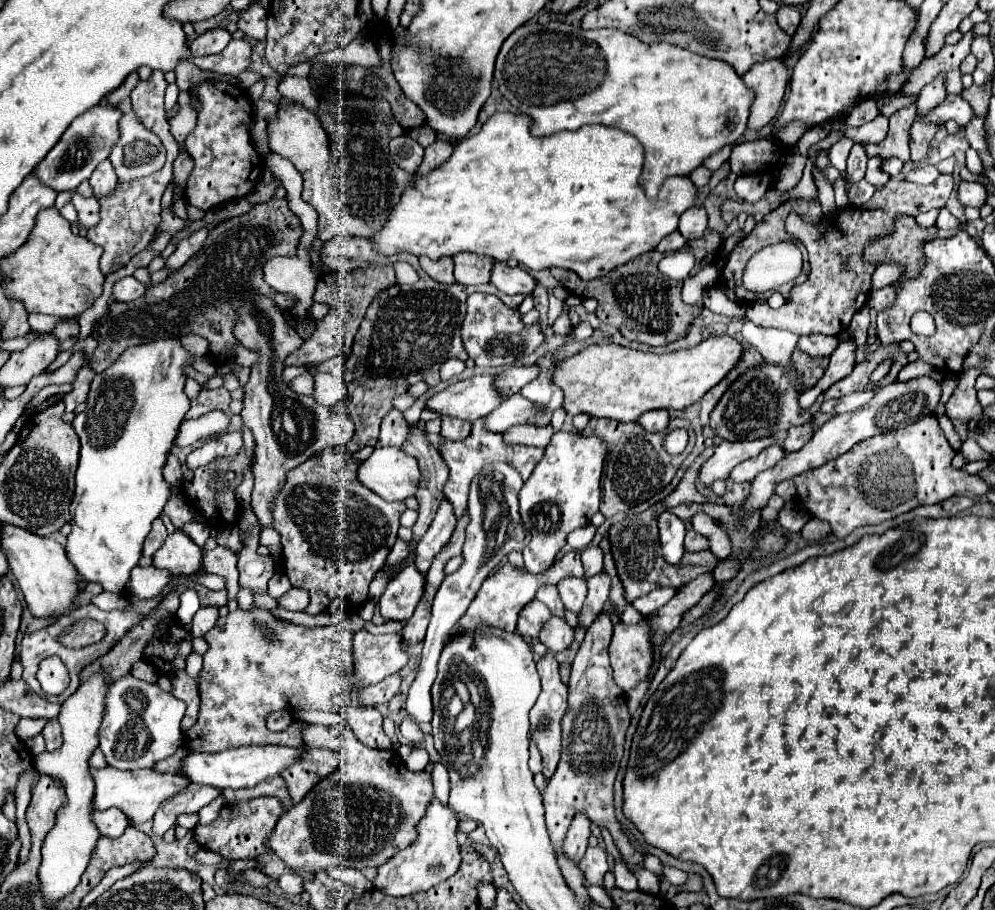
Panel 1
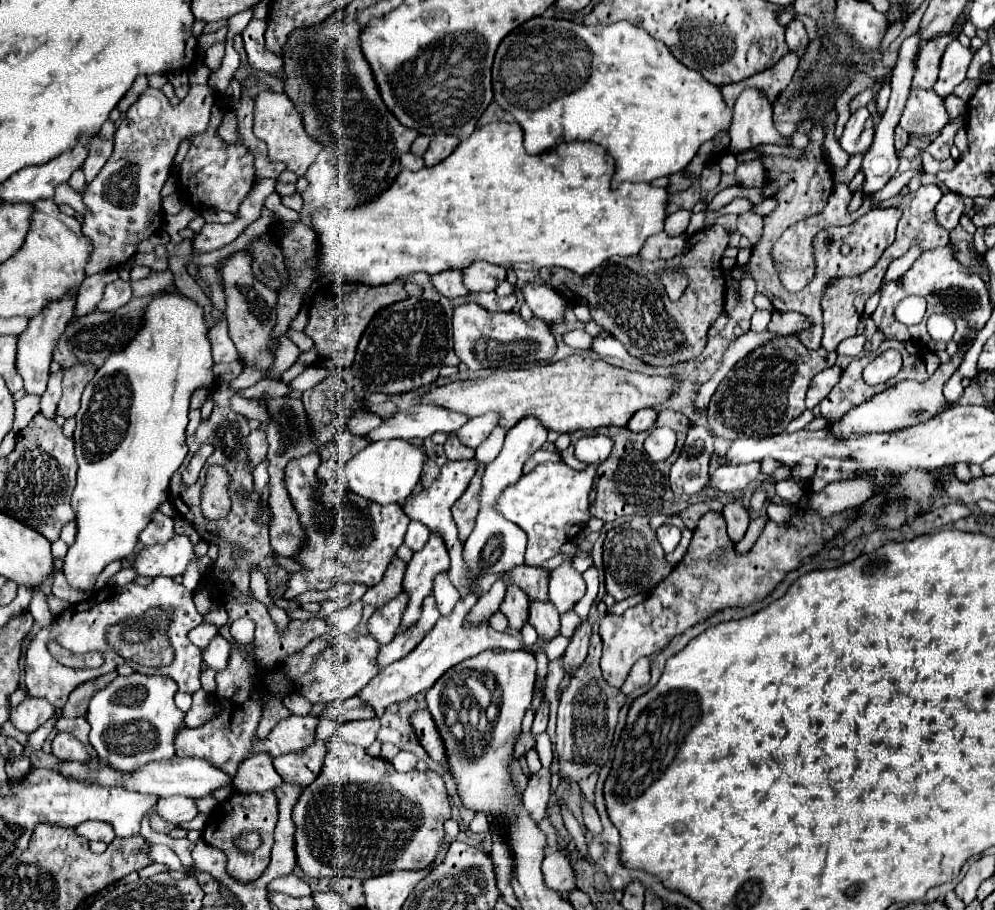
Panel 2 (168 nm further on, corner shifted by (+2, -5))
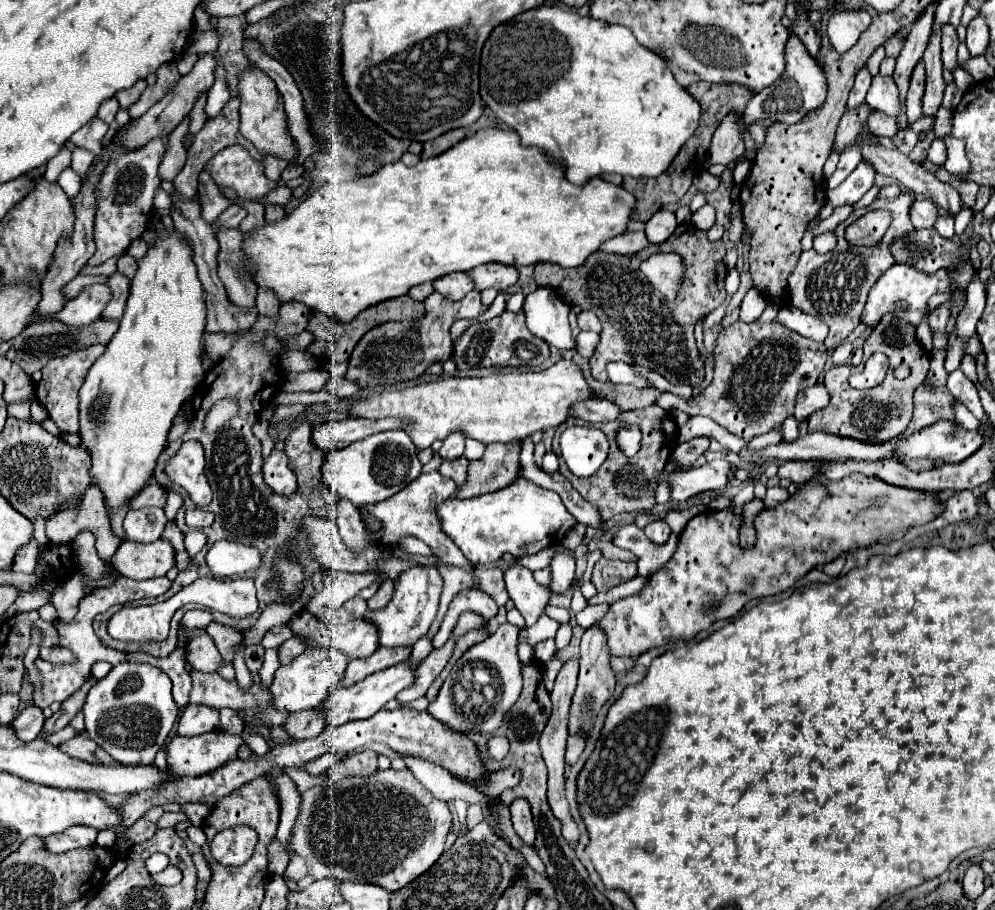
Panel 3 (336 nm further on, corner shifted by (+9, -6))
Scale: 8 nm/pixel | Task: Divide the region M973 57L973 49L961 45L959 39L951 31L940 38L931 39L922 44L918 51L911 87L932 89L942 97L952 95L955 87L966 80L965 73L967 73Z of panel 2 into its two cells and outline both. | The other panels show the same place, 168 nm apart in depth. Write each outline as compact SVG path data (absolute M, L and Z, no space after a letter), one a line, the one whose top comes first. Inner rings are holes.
M952 32L925 42L918 51L911 87L933 89L939 76L940 61L947 45L957 37Z
M953 39L945 48L940 61L939 76L932 90L942 97L952 95L955 87L966 80L965 73L973 57L973 49L961 45L959 39Z

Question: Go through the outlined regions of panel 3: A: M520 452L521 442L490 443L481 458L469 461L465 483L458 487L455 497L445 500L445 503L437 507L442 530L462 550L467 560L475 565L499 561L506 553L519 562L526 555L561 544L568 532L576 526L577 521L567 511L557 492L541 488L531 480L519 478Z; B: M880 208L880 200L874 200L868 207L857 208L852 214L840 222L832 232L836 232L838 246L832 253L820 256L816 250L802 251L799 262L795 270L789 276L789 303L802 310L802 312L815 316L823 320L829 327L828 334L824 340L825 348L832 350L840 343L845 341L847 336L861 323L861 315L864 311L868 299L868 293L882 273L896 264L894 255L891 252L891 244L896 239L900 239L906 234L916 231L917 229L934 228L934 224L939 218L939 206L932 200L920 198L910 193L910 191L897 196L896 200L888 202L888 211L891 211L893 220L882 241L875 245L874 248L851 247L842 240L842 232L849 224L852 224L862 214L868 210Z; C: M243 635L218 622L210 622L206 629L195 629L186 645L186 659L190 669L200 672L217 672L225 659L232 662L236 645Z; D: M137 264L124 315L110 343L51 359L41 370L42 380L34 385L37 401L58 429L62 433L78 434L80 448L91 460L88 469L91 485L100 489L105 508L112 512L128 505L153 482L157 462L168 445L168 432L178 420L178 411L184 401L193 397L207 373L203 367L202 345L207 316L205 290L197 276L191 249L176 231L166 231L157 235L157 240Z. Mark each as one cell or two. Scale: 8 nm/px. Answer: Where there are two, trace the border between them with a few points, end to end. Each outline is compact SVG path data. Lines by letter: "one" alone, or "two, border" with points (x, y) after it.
A: two, border (518, 478), (495, 491), (461, 499), (454, 497)
B: two, border (917, 197), (910, 205), (909, 210), (910, 222), (916, 229)
C: two, border (205, 629), (214, 644), (222, 659)
D: two, border (105, 346), (104, 351), (93, 362), (78, 388), (77, 433)

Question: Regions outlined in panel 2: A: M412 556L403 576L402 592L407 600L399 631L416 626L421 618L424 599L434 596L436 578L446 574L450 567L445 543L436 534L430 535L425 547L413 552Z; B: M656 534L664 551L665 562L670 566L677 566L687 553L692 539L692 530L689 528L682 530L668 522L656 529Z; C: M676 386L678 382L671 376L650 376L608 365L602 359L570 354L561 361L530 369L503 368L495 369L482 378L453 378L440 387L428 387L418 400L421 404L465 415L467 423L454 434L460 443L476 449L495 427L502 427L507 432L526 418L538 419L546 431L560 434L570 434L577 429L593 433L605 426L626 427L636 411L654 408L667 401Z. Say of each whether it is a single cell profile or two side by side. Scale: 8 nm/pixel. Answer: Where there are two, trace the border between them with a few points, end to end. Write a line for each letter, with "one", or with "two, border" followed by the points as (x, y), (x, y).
A: one
B: two, border (682, 530), (676, 547), (664, 553)
C: two, border (468, 419), (487, 411), (493, 411), (497, 415), (498, 426)

